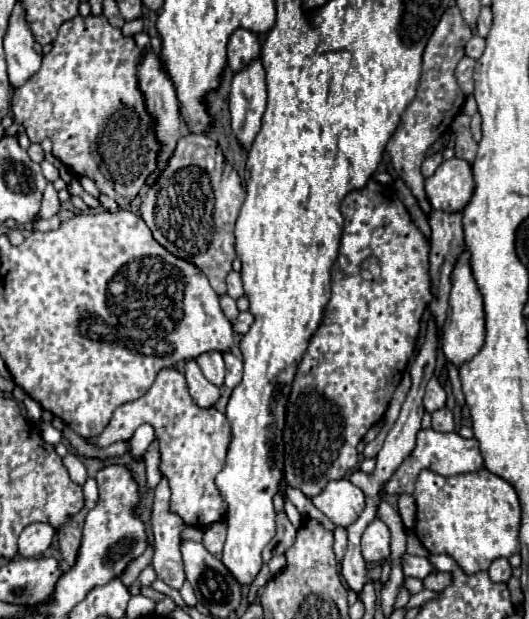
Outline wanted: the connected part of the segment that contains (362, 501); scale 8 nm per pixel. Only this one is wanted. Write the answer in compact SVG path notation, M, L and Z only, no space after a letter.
M348 479L330 481L326 489L312 499L312 503L336 525L350 527L366 507L366 497L362 489L354 487Z

